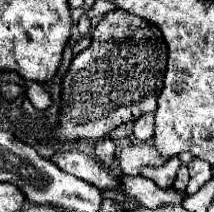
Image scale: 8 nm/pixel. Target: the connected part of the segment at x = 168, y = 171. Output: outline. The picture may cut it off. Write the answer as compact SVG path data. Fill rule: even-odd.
M178 157L170 158L159 168L144 167L141 175L152 179L160 188L171 187L182 162Z

